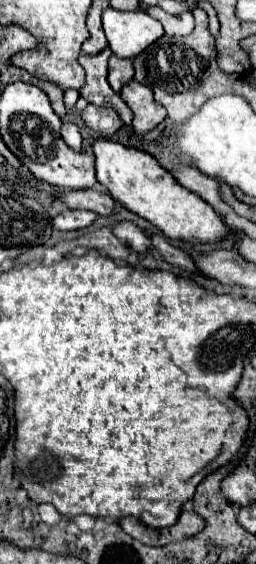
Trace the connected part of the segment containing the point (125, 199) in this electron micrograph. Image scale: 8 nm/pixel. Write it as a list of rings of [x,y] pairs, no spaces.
[[[103,138],[93,140],[89,148],[95,156],[97,182],[101,182],[109,190],[115,202],[149,220],[153,226],[159,226],[159,230],[167,238],[191,244],[207,244],[221,238],[233,240],[231,230],[221,222],[221,218],[217,218],[215,210],[201,196],[177,184],[177,180],[165,168],[161,168],[151,154]]]

